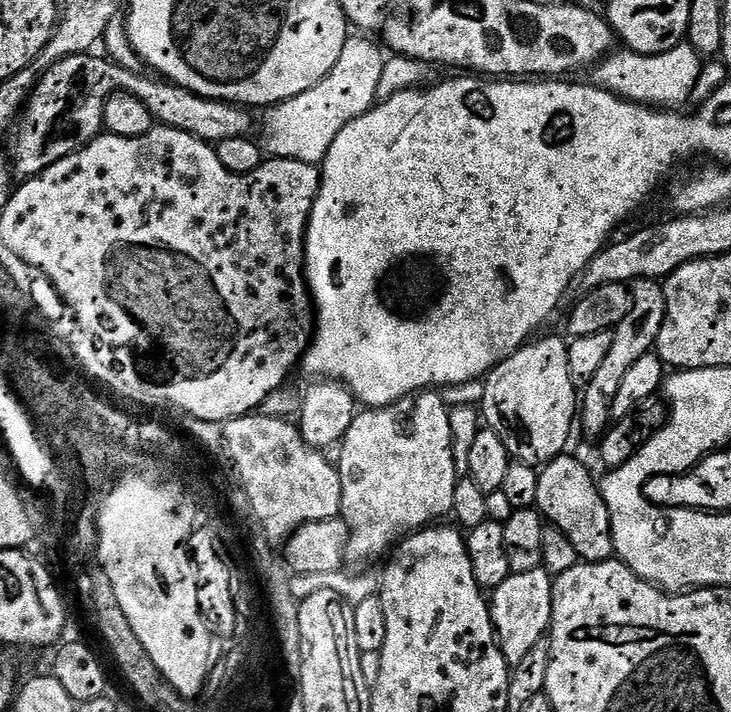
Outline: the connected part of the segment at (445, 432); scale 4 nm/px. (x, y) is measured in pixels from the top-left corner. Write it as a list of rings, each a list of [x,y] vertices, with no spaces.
[[[436,390],[416,392],[413,396],[387,404],[385,408],[357,411],[354,422],[350,422],[350,430],[346,430],[338,448],[342,482],[340,516],[348,524],[349,532],[344,559],[349,565],[364,566],[367,560],[376,560],[380,555],[383,557],[404,537],[439,521],[436,520],[439,516],[447,517],[451,513],[458,477],[455,474],[452,449],[450,408],[448,404],[444,405],[440,396],[443,395]]]

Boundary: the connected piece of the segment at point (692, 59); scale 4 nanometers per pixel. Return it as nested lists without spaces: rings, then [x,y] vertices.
[[[687,42],[674,46],[674,50],[666,50],[666,54],[649,56],[616,50],[591,69],[591,79],[607,92],[626,100],[635,100],[637,104],[647,104],[661,110],[680,110],[700,84],[700,75],[704,72],[703,63],[705,61],[700,52]]]

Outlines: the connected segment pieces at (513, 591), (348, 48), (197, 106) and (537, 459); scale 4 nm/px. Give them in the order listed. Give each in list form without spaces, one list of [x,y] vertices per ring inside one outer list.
[[[543,566],[525,572],[513,572],[490,596],[492,624],[496,628],[496,639],[509,666],[526,658],[526,653],[538,641],[549,635],[552,627],[552,582],[553,575]]]
[[[364,34],[349,35],[334,70],[330,70],[322,82],[294,98],[283,100],[281,104],[271,105],[264,116],[263,151],[278,160],[323,165],[330,146],[334,146],[334,138],[338,138],[354,118],[366,114],[377,101],[394,98],[394,94],[402,90],[429,83],[430,68],[423,60],[392,54],[384,64],[381,45],[377,44]]]
[[[96,55],[67,56],[39,73],[10,140],[10,163],[17,177],[42,174],[42,170],[54,166],[54,162],[74,154],[101,135],[104,107],[113,92],[129,92],[142,102],[153,121],[165,128],[186,130],[200,140],[219,142],[251,133],[252,116],[247,107],[229,104],[227,100],[207,100],[188,88],[131,72],[103,55]]]
[[[556,336],[533,338],[517,350],[513,356],[507,356],[488,373],[484,384],[484,397],[478,401],[482,420],[506,442],[508,455],[513,460],[521,460],[533,466],[549,464],[555,456],[561,455],[572,436],[572,424],[578,420],[578,385],[570,378],[570,358],[568,340],[559,340]]]

